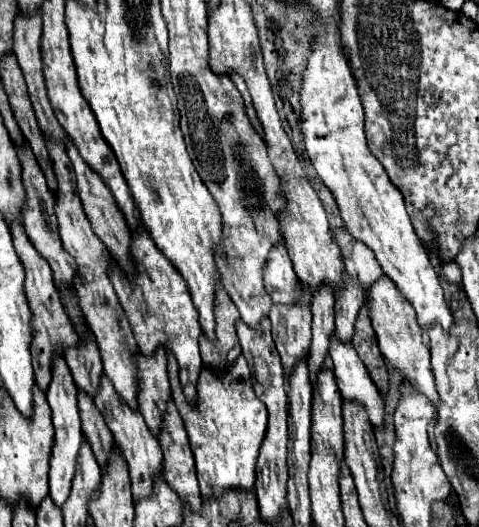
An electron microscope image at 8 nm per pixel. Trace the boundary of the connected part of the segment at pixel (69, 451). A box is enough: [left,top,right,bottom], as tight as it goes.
[47,355,83,507]

